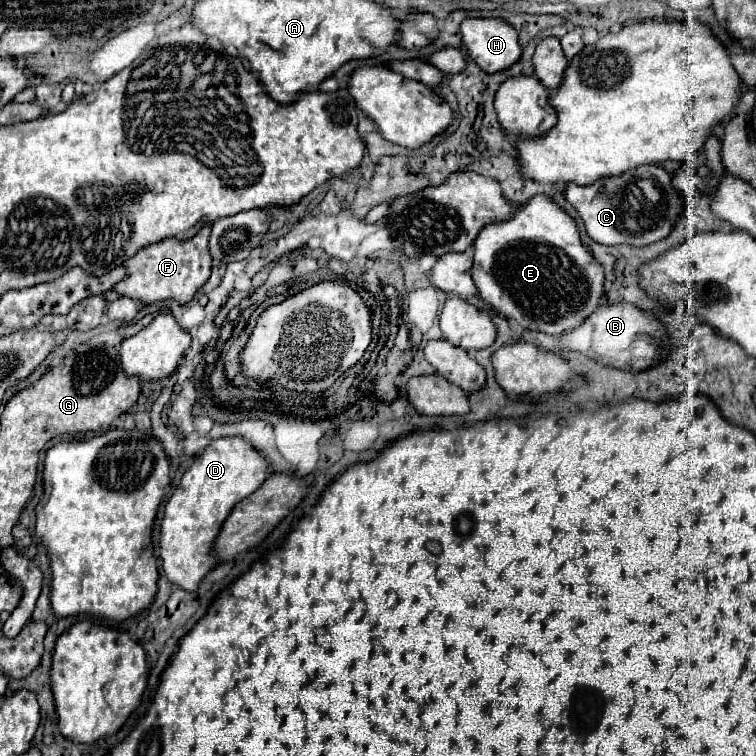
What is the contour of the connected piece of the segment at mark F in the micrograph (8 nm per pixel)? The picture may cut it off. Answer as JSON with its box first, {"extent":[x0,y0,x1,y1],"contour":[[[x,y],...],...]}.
{"extent":[115,227,211,305],"contour":[[[203,227],[191,241],[165,239],[165,243],[155,243],[153,247],[139,251],[133,259],[129,259],[129,263],[125,263],[125,267],[129,267],[129,275],[117,283],[115,291],[123,293],[125,297],[141,299],[145,305],[165,299],[175,299],[181,305],[187,305],[211,275],[209,231],[211,227]]]}

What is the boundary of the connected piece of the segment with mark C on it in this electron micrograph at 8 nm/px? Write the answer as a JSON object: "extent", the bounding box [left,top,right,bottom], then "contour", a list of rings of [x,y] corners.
{"extent":[567,165,683,245],"contour":[[[659,165],[637,167],[621,177],[599,179],[593,185],[569,183],[567,201],[577,209],[591,239],[601,245],[651,245],[665,239],[683,215],[683,191],[673,187],[671,173]]]}

